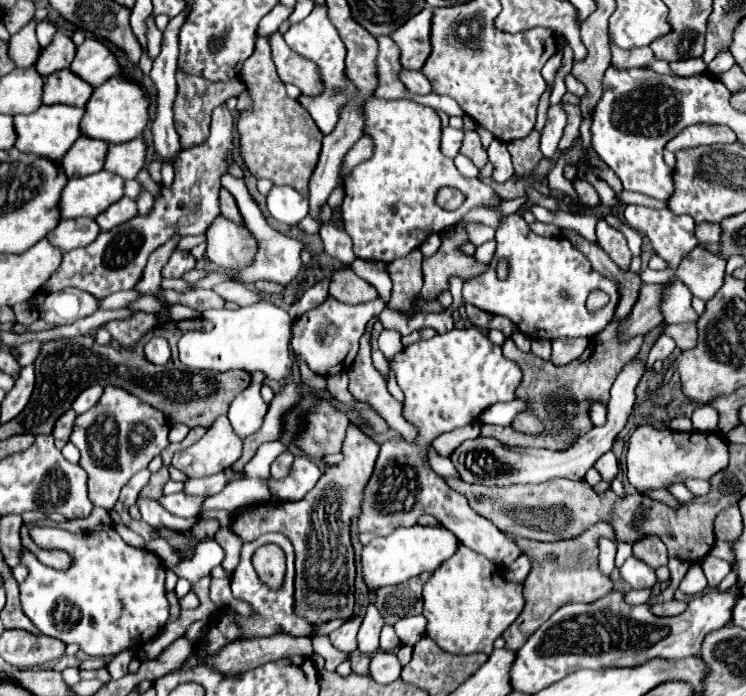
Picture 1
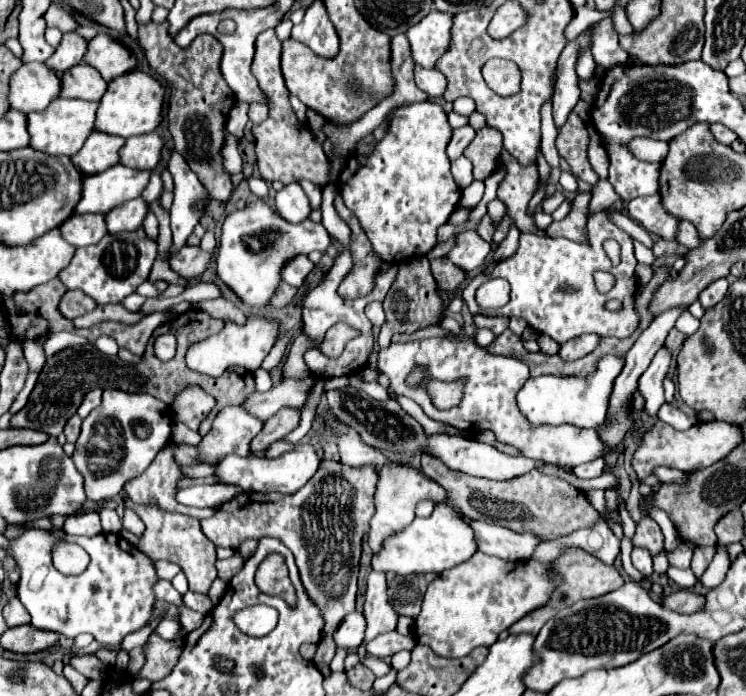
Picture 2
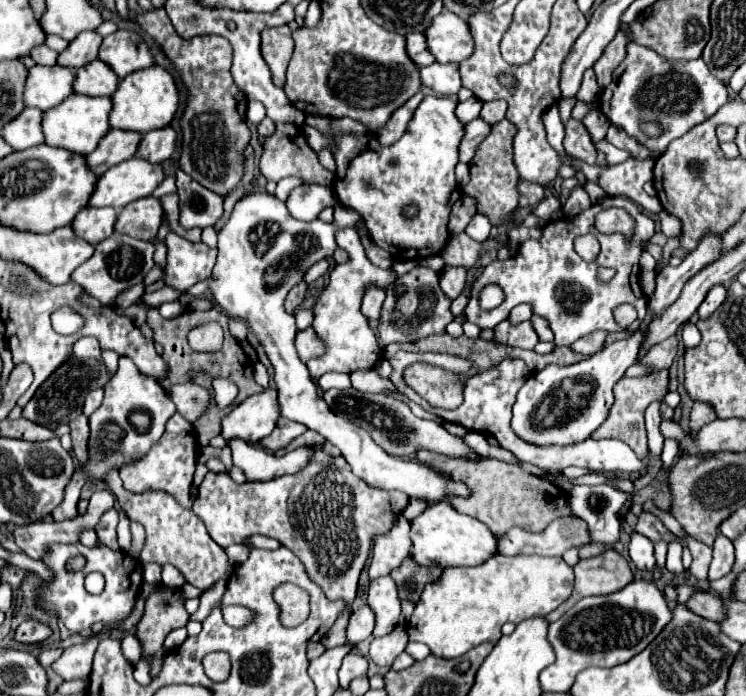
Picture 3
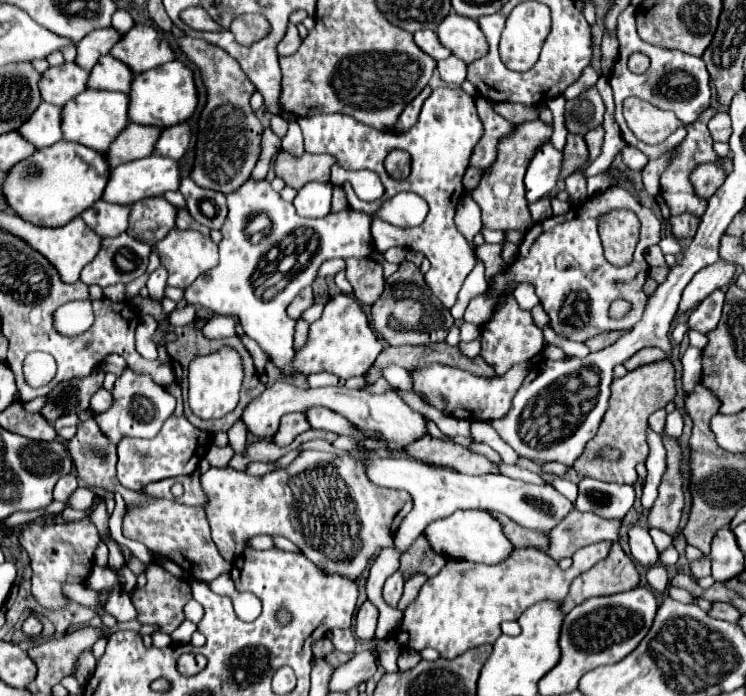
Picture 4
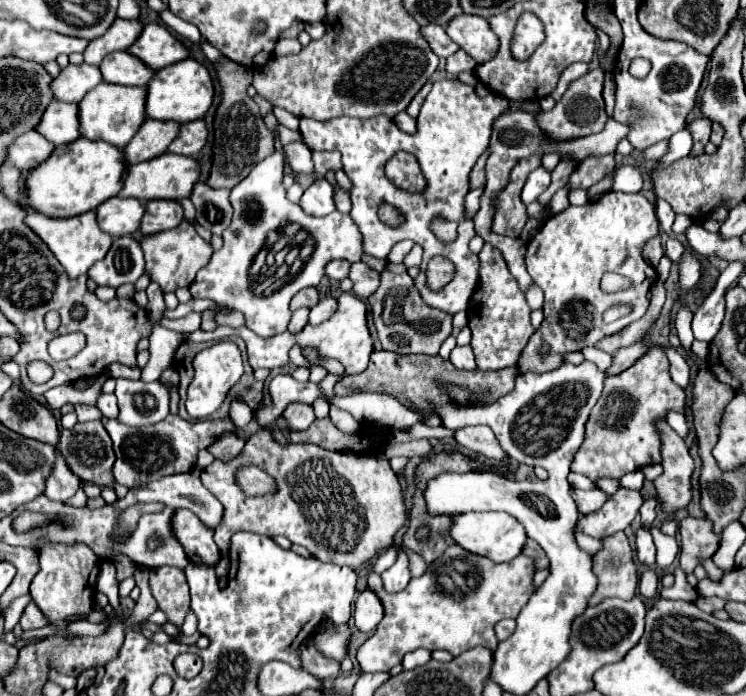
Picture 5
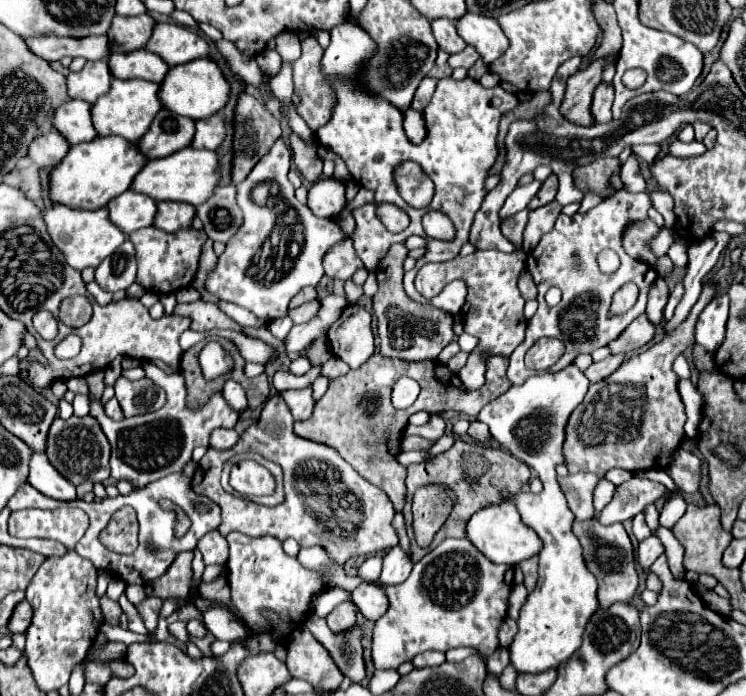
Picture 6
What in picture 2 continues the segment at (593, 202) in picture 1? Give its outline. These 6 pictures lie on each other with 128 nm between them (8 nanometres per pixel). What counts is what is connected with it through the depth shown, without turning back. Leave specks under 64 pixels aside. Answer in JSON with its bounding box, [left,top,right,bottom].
[546,192,590,242]

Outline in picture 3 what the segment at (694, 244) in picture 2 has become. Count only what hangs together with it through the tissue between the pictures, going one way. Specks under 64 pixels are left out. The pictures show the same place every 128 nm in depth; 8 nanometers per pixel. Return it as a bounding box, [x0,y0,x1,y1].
[660,212,682,238]

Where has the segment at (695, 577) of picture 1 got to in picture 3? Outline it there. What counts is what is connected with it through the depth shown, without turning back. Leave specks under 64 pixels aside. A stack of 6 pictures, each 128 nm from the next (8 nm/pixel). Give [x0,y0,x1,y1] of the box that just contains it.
[660,440,685,574]

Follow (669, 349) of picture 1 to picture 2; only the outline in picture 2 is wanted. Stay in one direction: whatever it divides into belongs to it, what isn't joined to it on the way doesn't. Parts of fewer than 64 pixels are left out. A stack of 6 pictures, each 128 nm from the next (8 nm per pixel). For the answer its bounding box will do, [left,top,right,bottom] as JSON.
[638,346,672,418]

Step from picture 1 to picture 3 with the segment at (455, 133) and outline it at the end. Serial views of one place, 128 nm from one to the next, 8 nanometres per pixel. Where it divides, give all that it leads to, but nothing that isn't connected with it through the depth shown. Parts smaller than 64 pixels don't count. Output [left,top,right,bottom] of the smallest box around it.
[460,118,488,162]

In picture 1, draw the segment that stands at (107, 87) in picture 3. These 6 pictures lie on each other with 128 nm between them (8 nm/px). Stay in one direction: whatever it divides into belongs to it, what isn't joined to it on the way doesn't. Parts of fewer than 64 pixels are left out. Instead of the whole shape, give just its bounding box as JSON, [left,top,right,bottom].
[42,70,92,108]

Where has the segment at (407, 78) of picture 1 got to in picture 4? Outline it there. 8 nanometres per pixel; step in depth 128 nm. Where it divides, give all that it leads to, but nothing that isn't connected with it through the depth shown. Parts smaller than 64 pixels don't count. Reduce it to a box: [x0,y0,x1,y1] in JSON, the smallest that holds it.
[436,56,466,86]

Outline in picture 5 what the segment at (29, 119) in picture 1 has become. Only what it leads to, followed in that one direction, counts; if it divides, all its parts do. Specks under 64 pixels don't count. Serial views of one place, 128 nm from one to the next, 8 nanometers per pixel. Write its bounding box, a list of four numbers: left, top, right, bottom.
[78,84,146,148]

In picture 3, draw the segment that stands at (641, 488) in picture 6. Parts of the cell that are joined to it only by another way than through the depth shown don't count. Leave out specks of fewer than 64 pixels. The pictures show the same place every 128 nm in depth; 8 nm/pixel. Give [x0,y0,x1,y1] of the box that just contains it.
[496,516,588,556]

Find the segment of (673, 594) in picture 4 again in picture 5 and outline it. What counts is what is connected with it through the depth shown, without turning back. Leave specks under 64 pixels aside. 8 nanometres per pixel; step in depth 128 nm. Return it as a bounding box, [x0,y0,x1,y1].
[693,597,726,613]

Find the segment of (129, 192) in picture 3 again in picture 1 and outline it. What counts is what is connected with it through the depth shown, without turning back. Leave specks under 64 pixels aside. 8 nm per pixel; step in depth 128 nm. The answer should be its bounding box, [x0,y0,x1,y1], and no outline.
[60,172,124,218]

